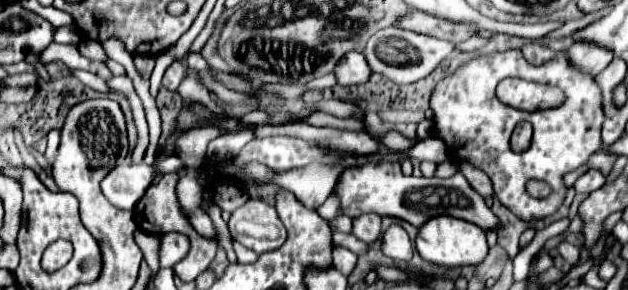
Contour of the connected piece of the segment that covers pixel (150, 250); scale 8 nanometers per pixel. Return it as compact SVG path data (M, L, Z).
M135 231L135 241L137 241L137 245L141 247L141 251L143 251L143 257L145 257L145 261L149 263L149 267L151 267L151 271L153 273L157 273L159 271L159 237L157 235L147 235L145 231Z

